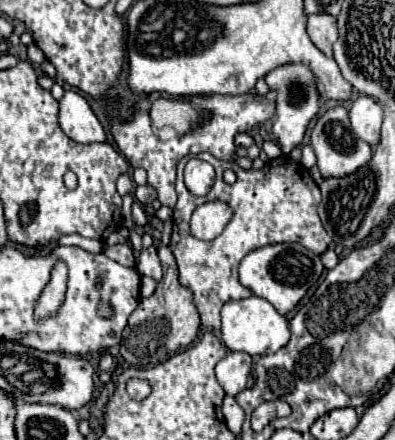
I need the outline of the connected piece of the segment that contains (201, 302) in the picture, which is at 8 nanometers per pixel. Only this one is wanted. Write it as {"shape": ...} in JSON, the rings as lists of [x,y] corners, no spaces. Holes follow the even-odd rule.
{"shape":[[[202,152],[202,154],[188,154],[184,156],[180,162],[178,162],[178,176],[176,176],[176,194],[178,194],[178,202],[174,206],[174,232],[172,232],[172,242],[170,242],[170,250],[172,254],[176,256],[176,262],[178,262],[178,270],[180,270],[180,282],[184,286],[188,286],[192,292],[194,292],[194,302],[196,302],[196,308],[200,312],[200,318],[202,318],[202,326],[218,332],[220,330],[220,308],[230,302],[230,300],[240,300],[240,298],[248,298],[252,296],[252,292],[248,288],[244,288],[238,280],[238,264],[240,260],[260,248],[260,246],[268,246],[268,244],[278,244],[278,242],[300,242],[304,244],[308,250],[312,250],[314,254],[322,254],[328,244],[330,244],[330,236],[326,234],[326,230],[322,228],[322,222],[318,218],[318,204],[320,204],[320,188],[316,186],[316,182],[312,180],[310,172],[302,166],[302,164],[296,164],[294,160],[290,160],[288,156],[280,156],[276,160],[270,160],[266,162],[266,166],[262,170],[242,170],[234,160],[218,160],[214,158],[212,154],[208,152]],[[190,158],[200,158],[200,160],[206,160],[214,166],[216,170],[216,182],[212,186],[212,190],[198,198],[198,196],[192,196],[186,186],[184,186],[184,180],[182,180],[182,170],[184,170],[184,164],[190,160]],[[226,168],[232,168],[234,174],[236,174],[236,182],[230,186],[222,180],[222,172]],[[210,200],[228,200],[228,206],[234,210],[230,222],[224,226],[222,234],[210,242],[206,240],[198,240],[190,234],[190,216],[192,212],[200,206],[200,204],[206,204]]]}

